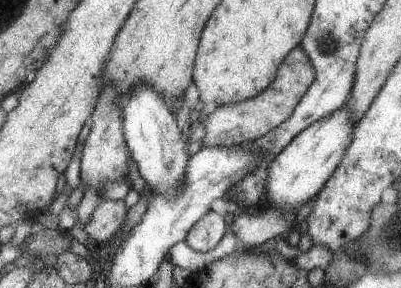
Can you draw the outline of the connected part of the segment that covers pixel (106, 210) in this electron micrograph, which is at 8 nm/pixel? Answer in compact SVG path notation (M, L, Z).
M102 200L93 211L90 221L84 226L84 230L92 243L98 247L103 246L124 225L127 214L128 208L125 207L123 200Z

